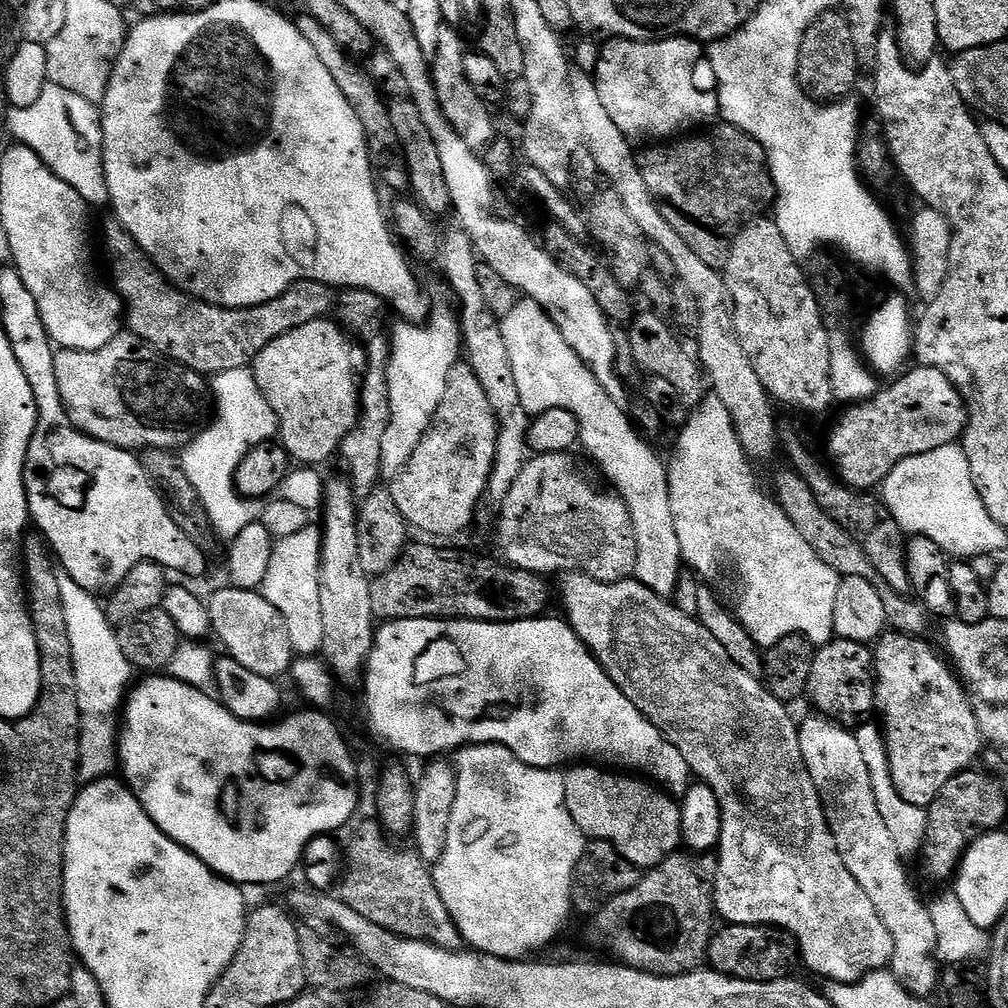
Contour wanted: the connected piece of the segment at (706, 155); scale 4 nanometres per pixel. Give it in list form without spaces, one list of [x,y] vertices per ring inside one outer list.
[[[732,124],[719,127],[705,136],[688,134],[671,142],[653,143],[638,156],[646,190],[650,190],[658,210],[662,210],[662,218],[666,218],[666,222],[670,222],[670,226],[678,230],[680,237],[711,268],[716,268],[721,263],[730,237],[741,227],[742,222],[763,213],[760,212],[763,208],[771,209],[776,198],[776,187],[772,181],[772,171],[768,168],[764,147],[754,138],[739,132]]]

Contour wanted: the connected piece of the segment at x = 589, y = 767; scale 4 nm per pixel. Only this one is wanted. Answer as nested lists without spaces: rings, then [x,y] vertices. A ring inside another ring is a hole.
[[[588,762],[569,767],[563,773],[563,778],[566,786],[566,806],[578,830],[590,834],[592,840],[609,840],[616,848],[617,854],[627,864],[632,865],[633,869],[656,868],[679,849],[676,847],[681,847],[680,804],[667,791],[653,786],[647,779],[637,778],[632,774],[617,774]]]

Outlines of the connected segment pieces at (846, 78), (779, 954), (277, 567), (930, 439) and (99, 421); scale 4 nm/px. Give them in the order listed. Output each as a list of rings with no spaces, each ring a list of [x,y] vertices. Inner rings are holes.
[[[832,10],[823,17],[822,23],[811,24],[803,29],[798,40],[798,51],[794,56],[796,78],[804,93],[817,102],[839,102],[849,95],[856,80],[856,55],[858,49],[852,43],[852,31],[847,15]]]
[[[728,924],[724,929],[713,935],[708,947],[707,963],[711,971],[721,972],[723,976],[733,976],[735,980],[753,980],[754,982],[770,982],[783,980],[789,975],[792,963],[797,963],[798,949],[793,937],[785,934],[779,928],[767,924]]]
[[[309,524],[297,534],[277,541],[273,545],[270,564],[266,570],[260,592],[284,619],[293,651],[300,656],[312,656],[320,652],[323,625],[321,606],[316,587],[320,583],[320,550],[323,535],[321,529]]]
[[[912,366],[903,374],[897,375],[892,382],[889,388],[881,387],[873,399],[845,407],[848,409],[837,418],[836,425],[828,436],[828,452],[836,459],[835,471],[850,488],[872,490],[875,484],[876,487],[883,485],[884,479],[888,477],[890,470],[894,470],[894,466],[898,466],[898,462],[914,458],[914,454],[926,454],[930,450],[957,443],[968,425],[968,405],[964,403],[964,397],[950,382],[950,378],[942,374],[942,370]]]
[[[127,330],[121,331],[109,344],[98,350],[66,348],[57,351],[54,374],[58,378],[58,394],[64,403],[68,421],[90,438],[115,448],[183,449],[198,433],[196,408],[200,412],[210,408],[210,384],[201,373],[189,372],[172,363],[163,352],[157,352],[145,340],[139,340]]]

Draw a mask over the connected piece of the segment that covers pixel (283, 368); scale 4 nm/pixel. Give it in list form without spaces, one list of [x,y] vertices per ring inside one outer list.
[[[325,318],[306,322],[274,338],[274,342],[267,344],[252,361],[250,365],[252,377],[258,382],[258,390],[262,390],[266,402],[270,402],[270,410],[274,410],[276,415],[279,443],[284,445],[289,457],[297,465],[320,466],[323,460],[328,460],[331,456],[333,459],[339,453],[340,443],[356,424],[358,415],[356,364],[363,365],[365,360],[363,347],[353,343],[349,333],[345,332],[339,323]]]

